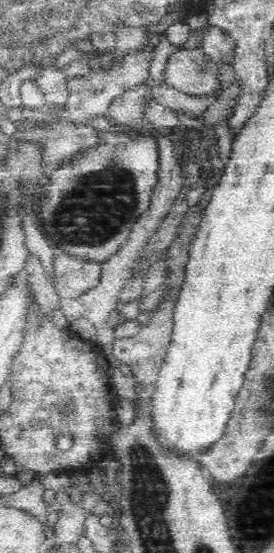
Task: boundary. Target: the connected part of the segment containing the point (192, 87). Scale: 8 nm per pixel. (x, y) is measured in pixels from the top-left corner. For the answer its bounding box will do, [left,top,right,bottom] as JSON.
[165,49,219,95]

